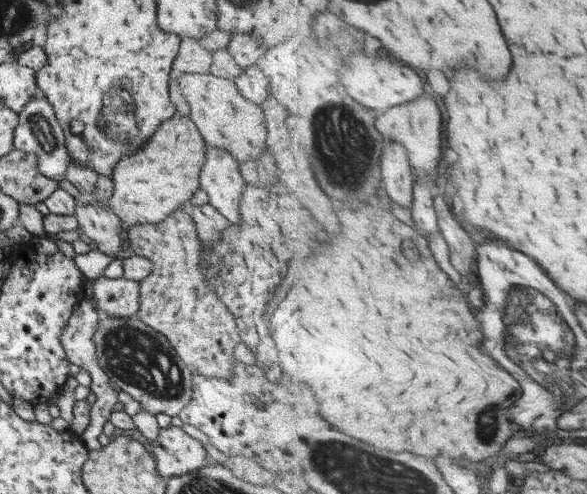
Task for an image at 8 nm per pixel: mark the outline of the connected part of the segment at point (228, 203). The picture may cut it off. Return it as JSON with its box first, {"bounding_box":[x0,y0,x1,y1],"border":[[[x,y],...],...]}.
{"bounding_box":[200,145,245,223],"border":[[[206,145],[205,161],[200,171],[200,188],[209,195],[208,203],[231,223],[239,221],[239,201],[241,201],[243,187],[245,181],[239,173],[239,165],[235,158],[226,149]]]}

